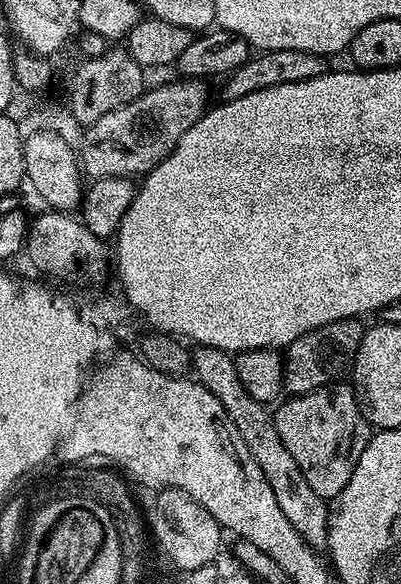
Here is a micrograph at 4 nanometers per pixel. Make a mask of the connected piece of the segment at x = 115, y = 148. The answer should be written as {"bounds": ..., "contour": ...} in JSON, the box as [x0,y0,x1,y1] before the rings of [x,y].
{"bounds":[77,80,209,179],"contour":[[[179,80],[183,82],[167,82],[164,86],[155,86],[144,89],[143,93],[138,94],[129,104],[121,104],[121,108],[113,108],[113,112],[105,112],[101,120],[97,120],[93,125],[86,127],[82,131],[83,143],[77,146],[78,164],[84,175],[88,174],[88,179],[97,178],[131,178],[146,175],[147,171],[154,170],[157,164],[201,120],[201,116],[206,114],[209,109],[207,102],[208,83],[203,80]]]}

